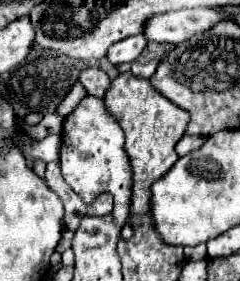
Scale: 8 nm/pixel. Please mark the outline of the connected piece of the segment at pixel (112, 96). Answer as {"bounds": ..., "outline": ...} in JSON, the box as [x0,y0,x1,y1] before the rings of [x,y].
{"bounds":[104,74,190,214],"outline":[[[120,74],[112,80],[104,104],[108,112],[116,118],[126,134],[126,154],[132,166],[132,214],[150,214],[150,186],[162,178],[178,160],[174,152],[176,142],[184,136],[186,122],[190,116],[186,110],[178,110],[172,102],[166,102],[144,78],[134,78],[134,74]]]}

